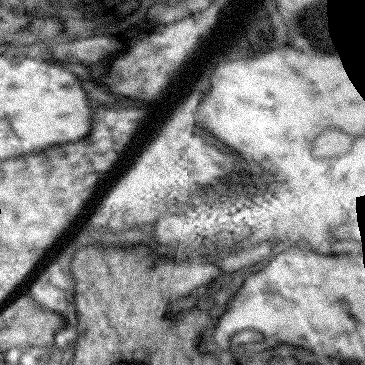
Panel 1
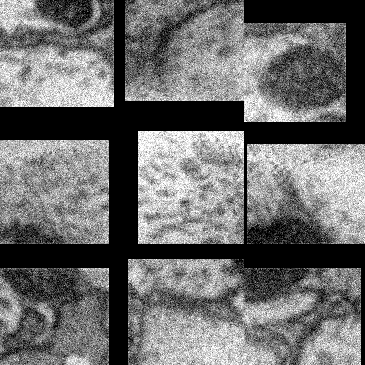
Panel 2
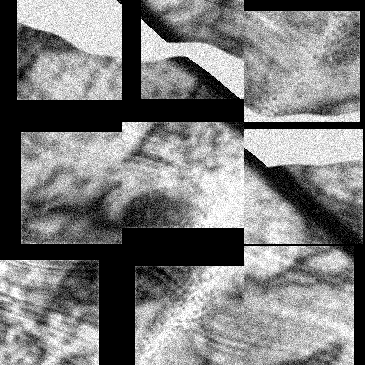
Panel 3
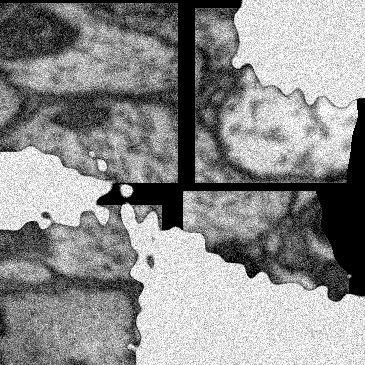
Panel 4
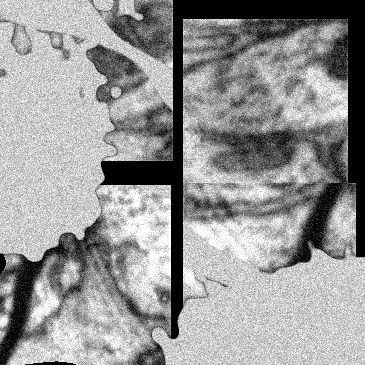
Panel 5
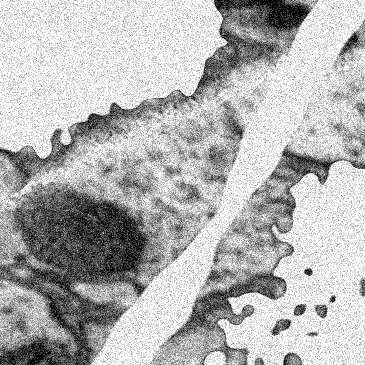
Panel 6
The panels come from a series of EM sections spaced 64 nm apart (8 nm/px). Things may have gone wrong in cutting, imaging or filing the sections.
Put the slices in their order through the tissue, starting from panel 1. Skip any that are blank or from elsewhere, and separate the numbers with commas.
1, 6, 4, 2, 3, 5

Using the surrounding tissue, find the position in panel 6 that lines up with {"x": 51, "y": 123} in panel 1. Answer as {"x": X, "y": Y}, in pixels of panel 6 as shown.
{"x": 320, "y": 138}

